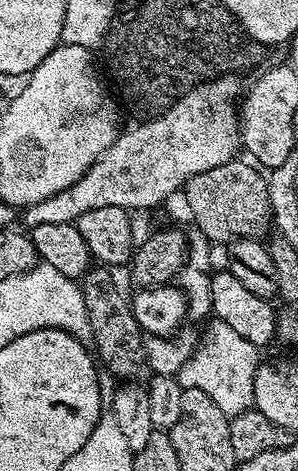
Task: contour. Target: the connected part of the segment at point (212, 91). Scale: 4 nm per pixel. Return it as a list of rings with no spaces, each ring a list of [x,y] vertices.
[[[235,74],[222,75],[210,79],[196,87],[192,87],[186,94],[173,100],[171,106],[160,115],[151,116],[130,131],[123,130],[117,134],[114,142],[72,186],[51,195],[46,201],[38,202],[24,212],[27,228],[40,224],[62,224],[75,222],[84,213],[95,209],[106,209],[107,206],[122,208],[127,211],[146,211],[164,202],[168,197],[183,188],[188,179],[206,169],[216,168],[218,165],[233,162],[241,148],[238,101],[241,96],[239,76]]]

